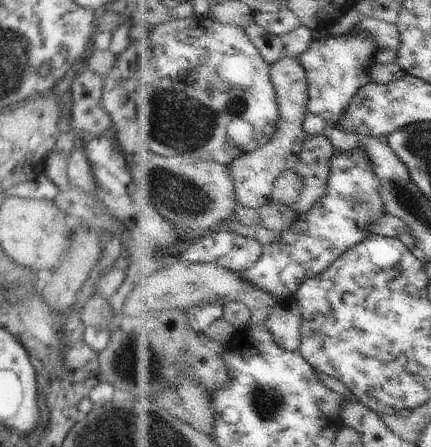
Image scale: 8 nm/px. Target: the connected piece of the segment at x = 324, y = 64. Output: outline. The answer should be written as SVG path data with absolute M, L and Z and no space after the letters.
M356 27L347 35L315 38L312 47L305 51L302 60L309 73L311 100L304 127L309 136L327 134L329 128L343 119L357 93L373 81L372 68L379 63L376 62L380 53L377 42L373 33L359 33Z

